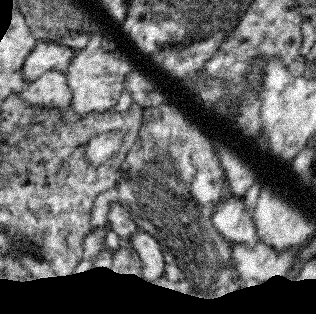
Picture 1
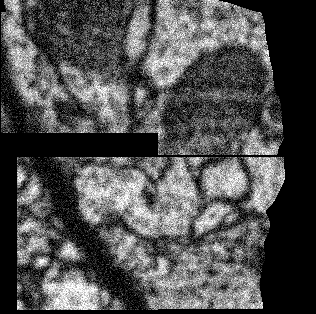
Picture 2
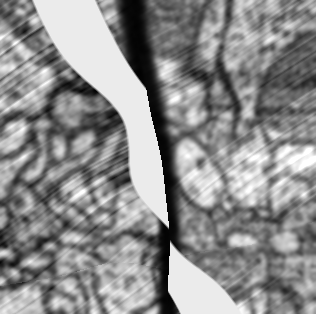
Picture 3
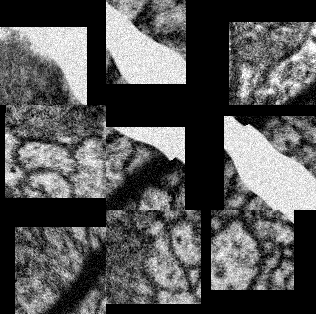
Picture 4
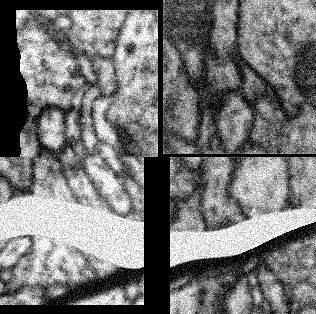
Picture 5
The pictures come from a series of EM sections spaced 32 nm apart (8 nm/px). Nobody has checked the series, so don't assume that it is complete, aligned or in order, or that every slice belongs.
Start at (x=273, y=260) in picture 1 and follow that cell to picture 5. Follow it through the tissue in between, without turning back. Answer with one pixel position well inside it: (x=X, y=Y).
(x=175, y=309)

